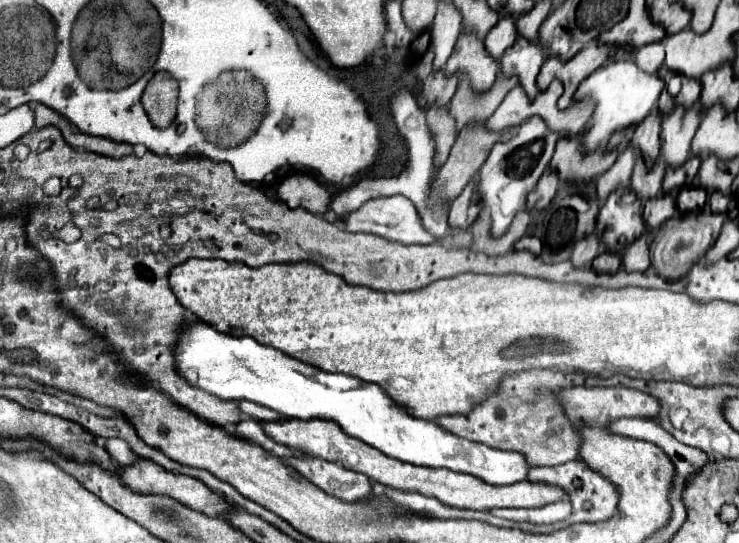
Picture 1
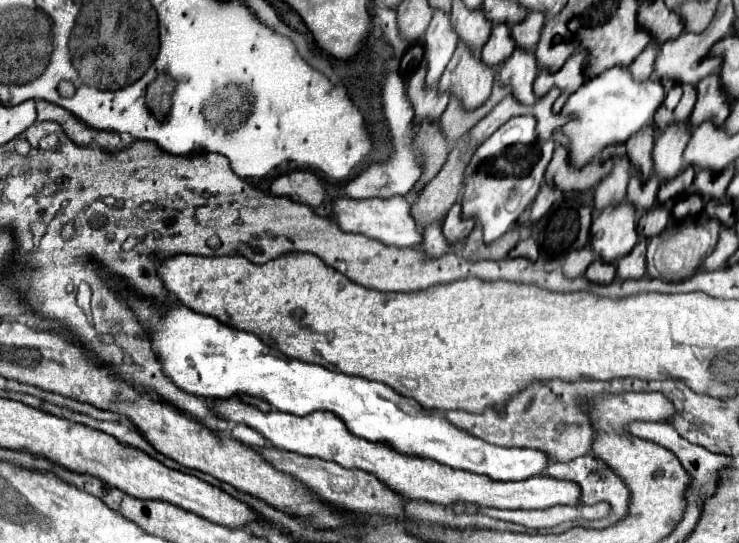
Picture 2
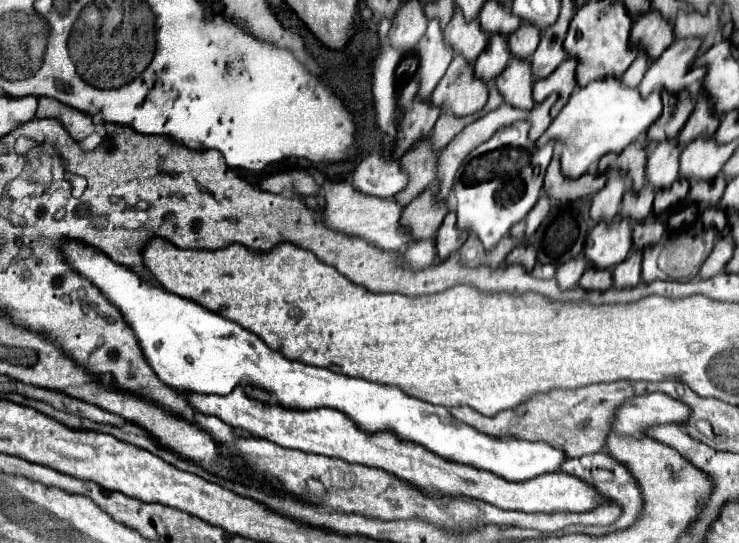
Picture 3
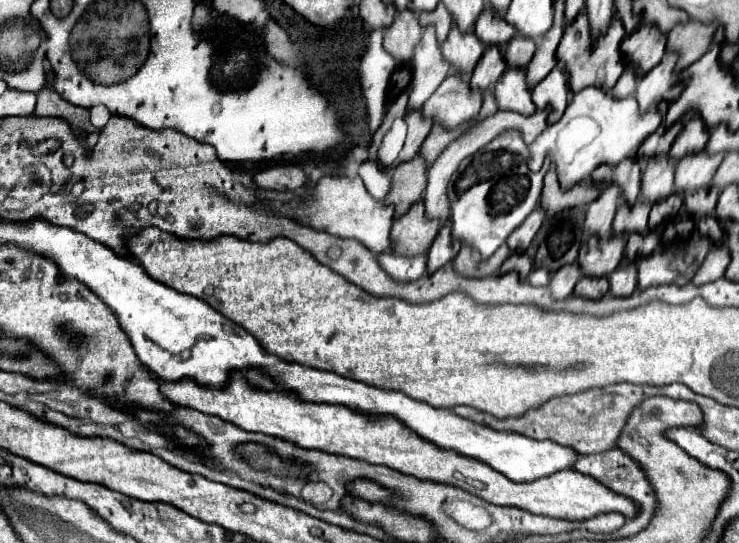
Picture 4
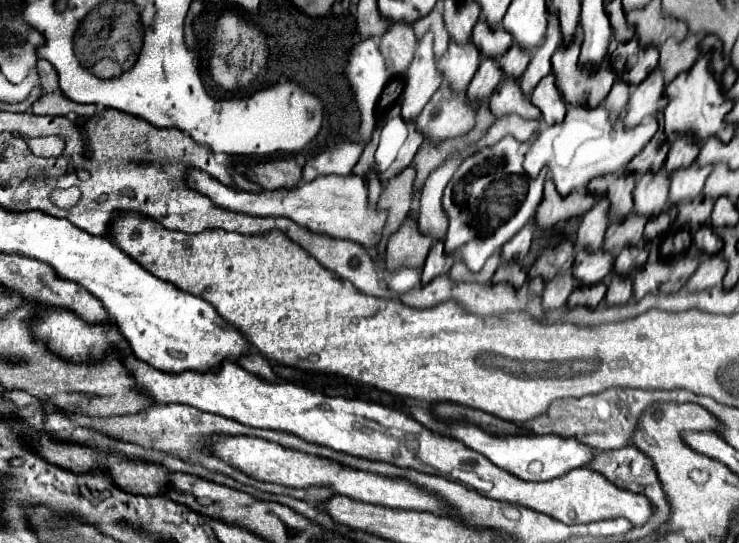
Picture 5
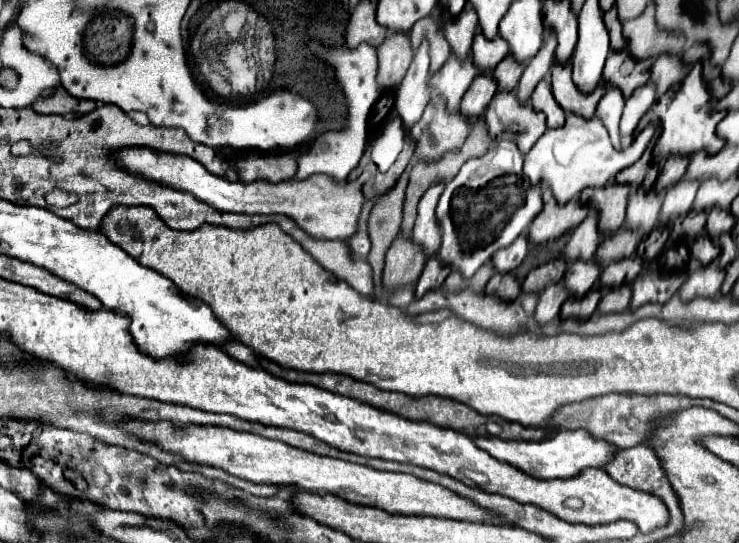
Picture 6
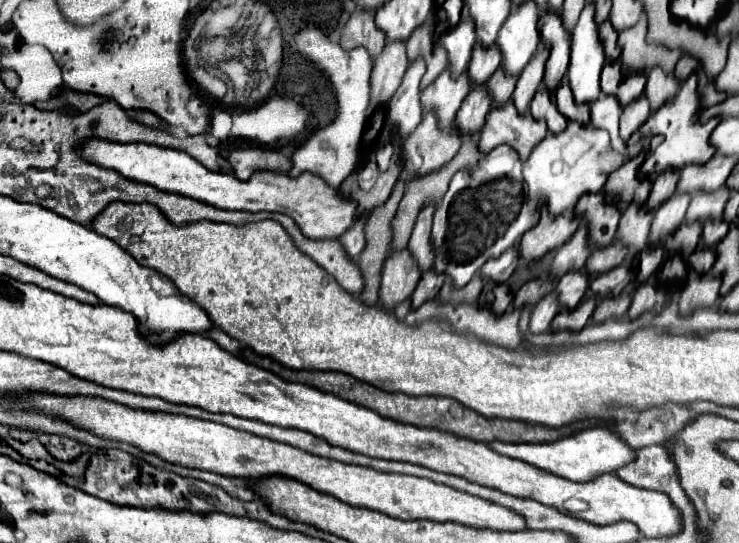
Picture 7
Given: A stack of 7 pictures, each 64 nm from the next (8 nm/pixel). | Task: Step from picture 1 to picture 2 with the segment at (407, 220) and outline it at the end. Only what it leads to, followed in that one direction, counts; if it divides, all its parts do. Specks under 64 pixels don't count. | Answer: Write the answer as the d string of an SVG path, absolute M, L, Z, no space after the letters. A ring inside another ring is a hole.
M392 196L392 198L366 198L366 200L350 200L350 198L340 198L340 200L334 200L332 202L332 208L334 208L334 222L344 230L344 232L352 232L352 234L364 234L364 236L370 236L370 238L376 238L384 244L390 244L390 246L400 246L400 248L406 248L406 246L416 246L424 240L424 234L422 230L418 228L416 220L412 218L410 210L412 210L412 204L414 200L412 198L406 198L406 196Z

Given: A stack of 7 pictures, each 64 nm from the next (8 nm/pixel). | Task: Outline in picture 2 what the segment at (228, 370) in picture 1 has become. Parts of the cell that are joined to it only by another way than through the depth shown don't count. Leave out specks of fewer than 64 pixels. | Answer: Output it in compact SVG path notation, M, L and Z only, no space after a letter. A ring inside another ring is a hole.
M136 294L134 300L128 302L142 326L150 332L152 350L160 358L164 372L178 388L190 394L222 400L248 394L266 400L280 412L296 416L308 416L318 410L332 412L344 420L348 432L358 438L386 444L404 456L428 458L456 470L484 474L496 482L526 480L550 464L538 450L502 448L468 436L452 426L440 412L426 414L416 400L400 396L382 382L370 382L366 378L332 372L324 366L288 358L280 350L264 344L258 336L224 326L216 318L198 314L180 302L168 306L164 314L154 308L152 300L136 298Z

